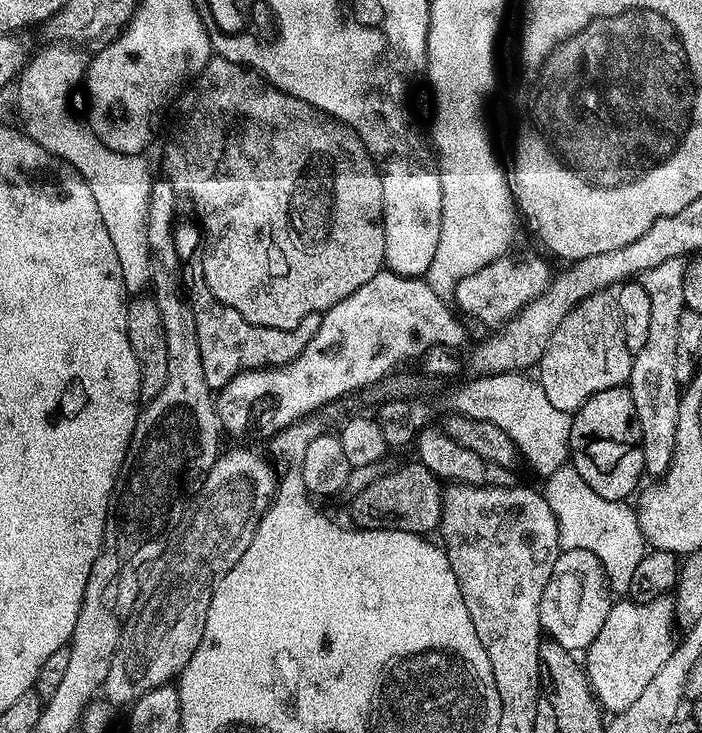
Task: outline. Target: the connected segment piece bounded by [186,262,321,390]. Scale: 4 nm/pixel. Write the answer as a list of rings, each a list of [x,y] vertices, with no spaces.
[[[192,262],[186,268],[186,288],[190,293],[190,303],[194,310],[194,330],[198,330],[198,354],[202,358],[202,374],[206,374],[206,382],[213,390],[225,388],[243,372],[258,372],[265,368],[283,368],[310,346],[314,334],[318,334],[321,313],[306,314],[294,330],[274,330],[266,326],[254,326],[238,314],[238,310],[230,310],[210,290],[204,281],[202,266]]]

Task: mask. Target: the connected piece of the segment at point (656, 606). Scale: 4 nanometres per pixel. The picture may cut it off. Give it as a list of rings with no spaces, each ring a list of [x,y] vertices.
[[[659,596],[656,600],[645,600],[643,602],[637,602],[631,598],[624,598],[621,600],[624,600],[621,604],[619,604],[619,602],[613,603],[612,609],[610,609],[606,614],[606,620],[602,622],[602,628],[598,630],[598,634],[594,640],[590,642],[582,656],[584,671],[588,673],[588,680],[592,684],[592,690],[596,694],[597,700],[600,701],[601,709],[608,714],[615,714],[622,710],[626,710],[626,706],[630,706],[640,697],[642,690],[646,690],[646,685],[654,679],[654,674],[658,674],[658,670],[662,670],[662,666],[666,662],[666,658],[670,658],[670,654],[674,647],[674,639],[672,640],[672,636],[670,634],[670,630],[673,631],[674,628],[672,602],[668,596]]]

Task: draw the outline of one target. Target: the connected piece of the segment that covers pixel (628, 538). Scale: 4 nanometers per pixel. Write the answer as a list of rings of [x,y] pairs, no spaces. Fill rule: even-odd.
[[[565,466],[554,470],[547,479],[548,505],[554,510],[554,518],[558,522],[558,538],[563,551],[590,550],[608,579],[608,587],[613,593],[627,593],[630,578],[634,578],[634,570],[638,562],[642,562],[646,551],[646,541],[640,529],[640,518],[635,507],[623,500],[602,498],[602,494],[594,494],[590,486],[578,474],[578,470]]]

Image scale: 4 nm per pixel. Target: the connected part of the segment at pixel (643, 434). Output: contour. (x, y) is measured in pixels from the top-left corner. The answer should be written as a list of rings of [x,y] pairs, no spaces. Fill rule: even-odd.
[[[675,258],[666,260],[646,270],[642,274],[642,283],[646,294],[650,294],[650,316],[656,316],[656,324],[650,324],[656,328],[656,332],[668,332],[668,364],[640,364],[640,392],[634,397],[634,410],[636,419],[640,422],[640,445],[644,447],[644,471],[650,477],[659,478],[670,466],[674,454],[674,442],[676,441],[676,415],[680,409],[680,397],[682,385],[674,378],[674,358],[676,357],[676,331],[680,315],[686,311],[682,290],[684,289],[684,275],[686,264],[683,259]]]

